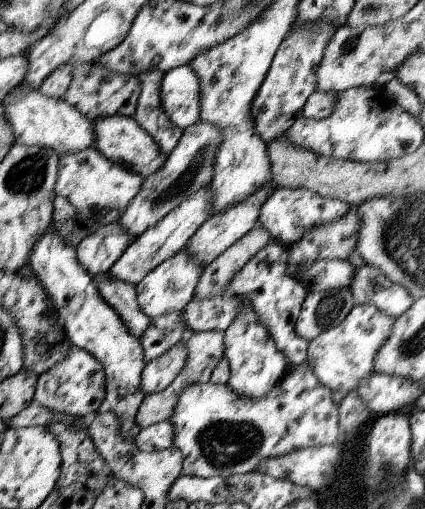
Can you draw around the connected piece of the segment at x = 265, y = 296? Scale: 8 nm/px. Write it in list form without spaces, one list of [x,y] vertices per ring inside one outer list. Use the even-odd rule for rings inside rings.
[[[272,241],[264,249],[261,249],[235,274],[232,281],[223,287],[223,293],[240,295],[240,297],[246,296],[250,299],[252,307],[259,315],[259,322],[267,327],[272,341],[285,355],[290,368],[307,361],[309,342],[296,335],[294,324],[308,291],[304,285],[287,274],[286,247],[279,242]]]

